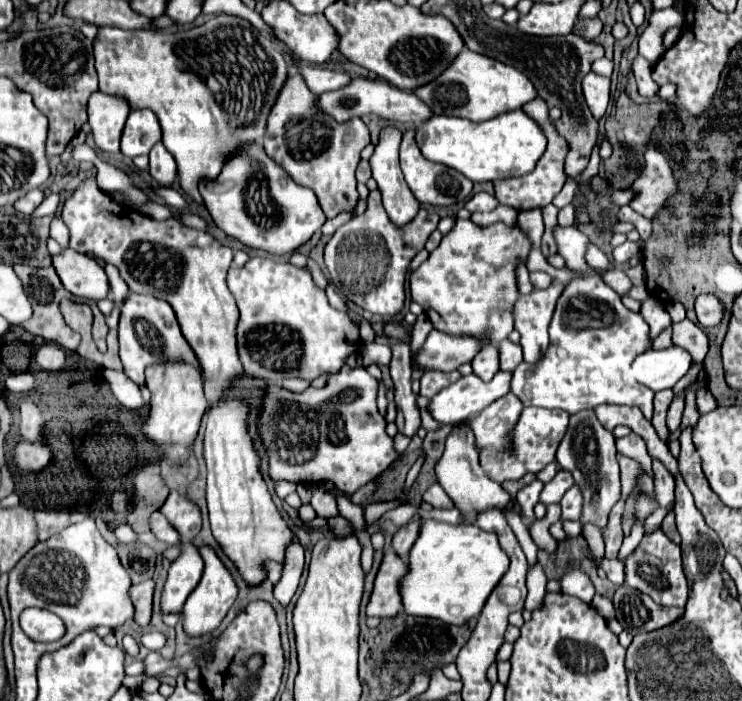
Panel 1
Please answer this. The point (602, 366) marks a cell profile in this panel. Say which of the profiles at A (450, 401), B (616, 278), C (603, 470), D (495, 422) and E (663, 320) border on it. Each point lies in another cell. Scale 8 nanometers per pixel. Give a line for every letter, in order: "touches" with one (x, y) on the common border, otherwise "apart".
A: touches (510, 381)
B: touches (609, 285)
C: touches (581, 409)
D: touches (517, 398)
E: touches (647, 324)

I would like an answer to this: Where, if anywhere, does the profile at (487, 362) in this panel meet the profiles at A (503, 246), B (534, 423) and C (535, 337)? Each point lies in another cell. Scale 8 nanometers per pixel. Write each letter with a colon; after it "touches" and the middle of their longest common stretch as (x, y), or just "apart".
A: touches (490, 343)
B: apart
C: apart

